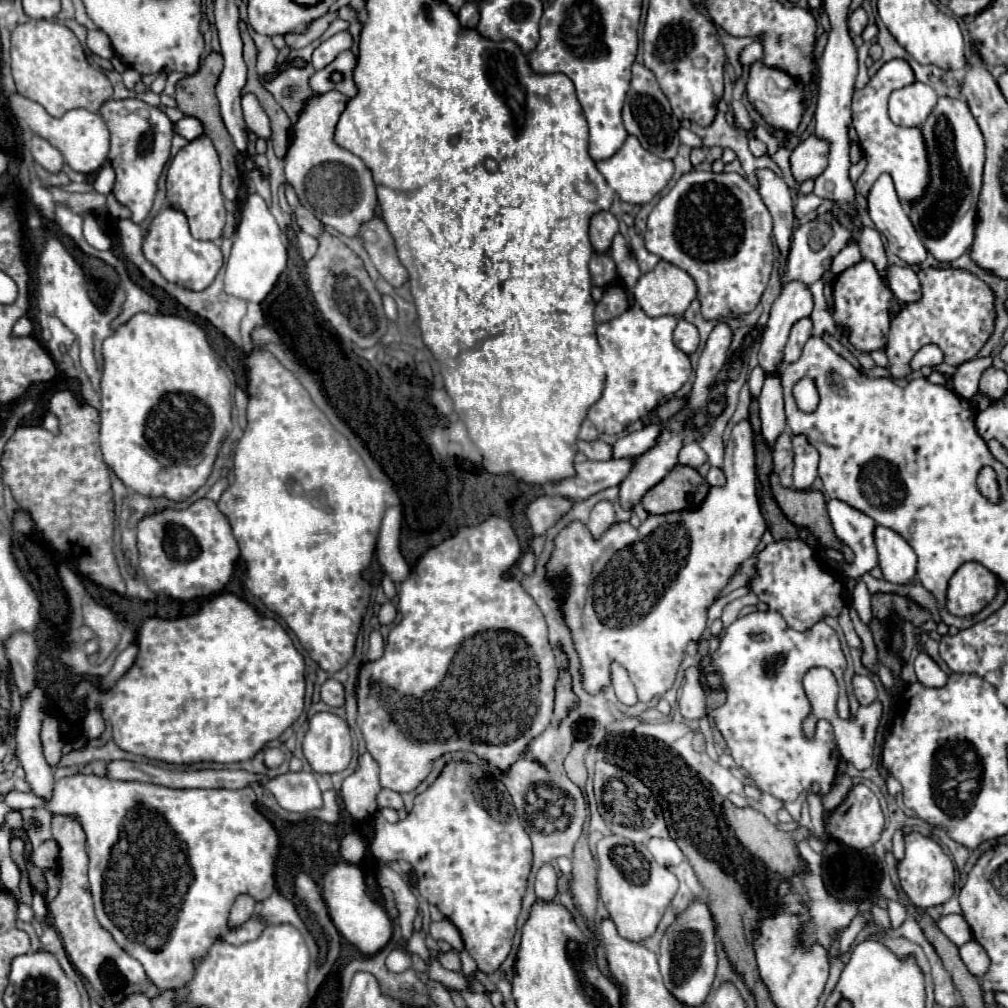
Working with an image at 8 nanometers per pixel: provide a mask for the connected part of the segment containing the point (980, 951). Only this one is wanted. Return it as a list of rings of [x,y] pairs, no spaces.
[[[971,939],[971,941],[965,943],[965,945],[961,945],[961,947],[959,947],[959,953],[961,953],[961,959],[963,959],[965,967],[967,967],[975,977],[981,977],[981,975],[987,971],[987,967],[989,967],[989,957],[987,957],[985,949],[983,949],[975,939]]]

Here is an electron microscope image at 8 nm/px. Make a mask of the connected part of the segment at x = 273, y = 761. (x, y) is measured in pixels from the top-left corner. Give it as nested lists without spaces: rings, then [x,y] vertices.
[[[269,749],[267,753],[265,753],[265,763],[267,763],[267,767],[279,767],[281,763],[283,763],[283,759],[285,759],[285,755],[283,755],[283,751],[281,749]]]

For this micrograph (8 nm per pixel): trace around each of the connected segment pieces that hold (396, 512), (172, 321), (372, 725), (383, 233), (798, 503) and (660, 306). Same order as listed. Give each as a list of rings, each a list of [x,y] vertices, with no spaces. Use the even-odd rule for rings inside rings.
[[[389,507],[381,521],[381,533],[377,543],[377,559],[383,565],[385,573],[395,581],[401,583],[409,575],[409,565],[401,555],[399,549],[399,535],[401,535],[401,507]]]
[[[137,313],[103,341],[101,453],[125,487],[147,497],[181,501],[211,475],[213,461],[231,431],[231,383],[213,359],[201,327],[173,315]]]
[[[489,517],[475,527],[459,527],[453,535],[455,537],[445,539],[441,545],[427,549],[421,555],[421,559],[417,561],[413,573],[401,583],[399,609],[401,609],[403,621],[399,625],[395,625],[393,631],[389,633],[383,657],[375,659],[375,661],[361,663],[361,669],[357,675],[357,705],[359,705],[357,725],[363,731],[367,751],[379,761],[381,787],[397,791],[397,793],[413,791],[429,775],[433,759],[441,757],[447,751],[473,751],[479,757],[485,757],[495,767],[509,769],[521,757],[527,743],[533,737],[541,735],[549,727],[551,717],[553,717],[553,691],[555,691],[555,681],[557,681],[557,659],[555,659],[555,653],[553,653],[549,639],[547,639],[545,617],[519,581],[503,577],[521,557],[521,547],[519,547],[519,541],[517,541],[517,535],[515,535],[511,523],[503,517]]]
[[[375,217],[369,223],[363,225],[363,229],[369,229],[375,233],[375,241],[367,241],[365,249],[373,261],[373,265],[377,267],[377,271],[385,277],[387,283],[391,283],[393,287],[401,287],[407,281],[407,269],[401,265],[397,251],[395,251],[395,241],[389,235],[383,219]]]
[[[771,473],[771,491],[775,501],[779,503],[781,511],[787,515],[787,519],[799,527],[807,527],[813,531],[813,535],[825,543],[827,547],[839,549],[847,561],[853,559],[853,551],[849,551],[849,547],[845,547],[835,535],[833,535],[833,527],[829,523],[829,515],[827,515],[827,507],[825,507],[825,497],[821,491],[817,489],[807,489],[807,491],[799,491],[799,489],[787,489],[781,487],[777,473]]]
[[[659,261],[653,271],[639,277],[633,299],[649,317],[681,317],[695,293],[695,281],[683,269]]]

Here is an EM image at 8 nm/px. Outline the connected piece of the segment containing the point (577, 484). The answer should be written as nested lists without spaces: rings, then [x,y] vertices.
[[[609,459],[609,461],[585,461],[575,463],[575,475],[553,483],[553,493],[571,501],[583,501],[601,489],[619,485],[635,459]]]

